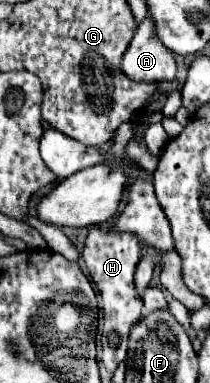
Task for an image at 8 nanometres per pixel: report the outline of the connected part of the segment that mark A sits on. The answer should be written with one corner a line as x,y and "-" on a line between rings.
150,18
136,28
128,50
122,56
122,72
134,82
174,80
174,54
162,42
158,42

